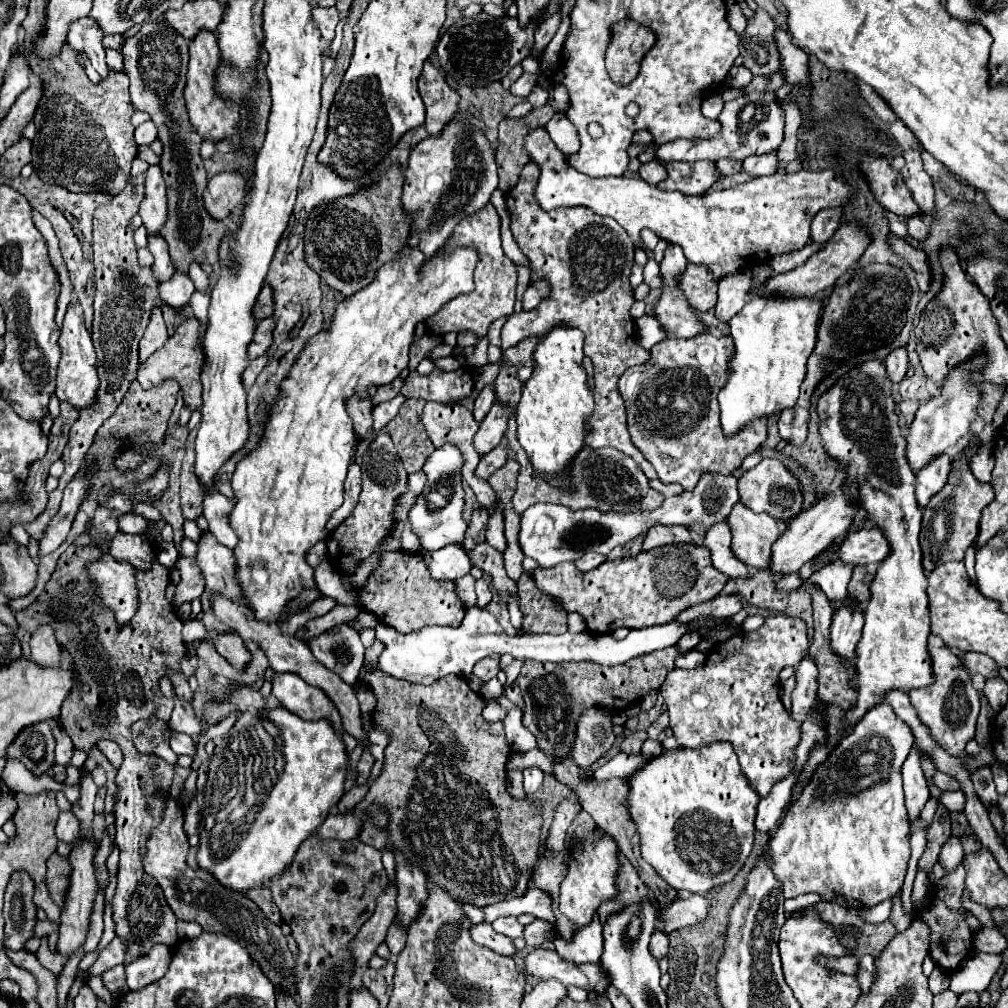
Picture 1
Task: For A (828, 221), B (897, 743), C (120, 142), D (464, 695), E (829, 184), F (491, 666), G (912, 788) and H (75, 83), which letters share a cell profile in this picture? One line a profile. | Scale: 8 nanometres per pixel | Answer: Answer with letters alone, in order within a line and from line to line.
A
B
C H
D
E
F
G

